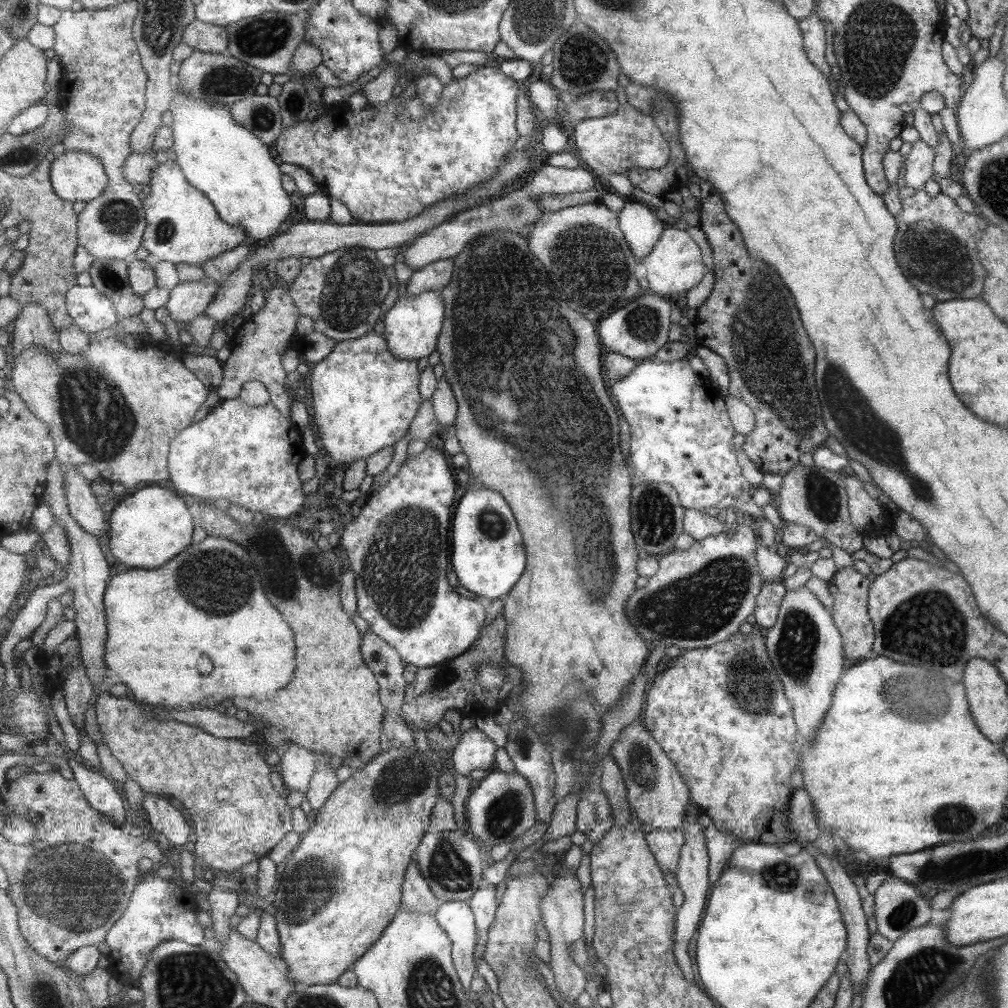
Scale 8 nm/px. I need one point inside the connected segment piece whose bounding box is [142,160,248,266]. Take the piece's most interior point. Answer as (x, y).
(184, 226)

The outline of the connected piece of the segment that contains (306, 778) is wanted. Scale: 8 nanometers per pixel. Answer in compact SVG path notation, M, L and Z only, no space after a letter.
M291 744L278 765L281 768L284 787L287 791L307 794L317 772L317 755L299 744Z

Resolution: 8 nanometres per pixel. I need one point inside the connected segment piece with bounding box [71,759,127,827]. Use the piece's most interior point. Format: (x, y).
(104, 797)

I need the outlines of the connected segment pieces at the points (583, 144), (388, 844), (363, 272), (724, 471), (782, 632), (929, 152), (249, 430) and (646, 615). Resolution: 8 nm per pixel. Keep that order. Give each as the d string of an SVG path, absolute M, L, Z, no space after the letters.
M627 102L618 105L611 116L581 120L574 126L574 144L581 165L602 179L610 174L622 174L633 167L653 170L661 168L667 164L670 153L668 141L661 136L652 117L645 116Z
M417 746L391 748L387 752L383 750L381 755L363 769L353 771L351 777L340 783L340 787L335 790L327 805L317 811L314 827L301 836L299 844L292 853L293 857L281 874L276 900L273 902L279 908L276 919L283 945L282 957L289 963L290 977L297 984L337 984L340 976L353 968L354 964L383 936L403 907L406 873L415 860L416 850L420 847L424 836L433 829L432 816L441 796L439 770L425 752L417 751Z
M348 247L312 260L303 268L301 275L290 289L301 314L314 320L315 330L326 334L333 340L343 342L373 333L373 328L377 326L377 323L383 321L385 314L381 311L381 304L385 302L387 294L393 290L393 284L385 272L385 265L377 257L377 250Z
M688 358L669 361L645 359L627 376L617 380L609 392L613 394L613 404L617 405L630 426L630 443L625 459L633 466L631 476L641 482L666 482L675 489L684 509L699 512L717 506L725 496L741 488L743 476L735 460L735 446L731 442L735 434L731 418L725 414L723 400L717 400L711 392L707 394L705 380L699 378L689 366Z
M804 586L786 590L776 623L763 631L768 656L773 656L773 668L785 680L785 696L793 700L797 712L797 728L807 742L813 742L815 730L821 726L827 708L832 706L833 691L843 672L840 631L833 626L831 614Z
M921 139L912 142L910 153L903 157L906 171L901 184L915 190L922 188L931 179L934 158L935 146L925 144Z
M241 398L223 400L211 410L202 421L193 423L173 439L170 447L168 467L170 480L179 492L187 492L199 498L228 500L231 505L239 505L251 512L262 512L264 517L286 519L297 514L306 494L299 478L299 464L307 456L303 448L303 438L299 426L285 416L280 409L269 403L265 406L252 406Z
M742 524L731 538L717 533L693 541L687 550L658 556L658 569L647 584L628 598L627 618L645 640L677 646L681 651L729 640L753 612L760 576L755 566L755 530Z

